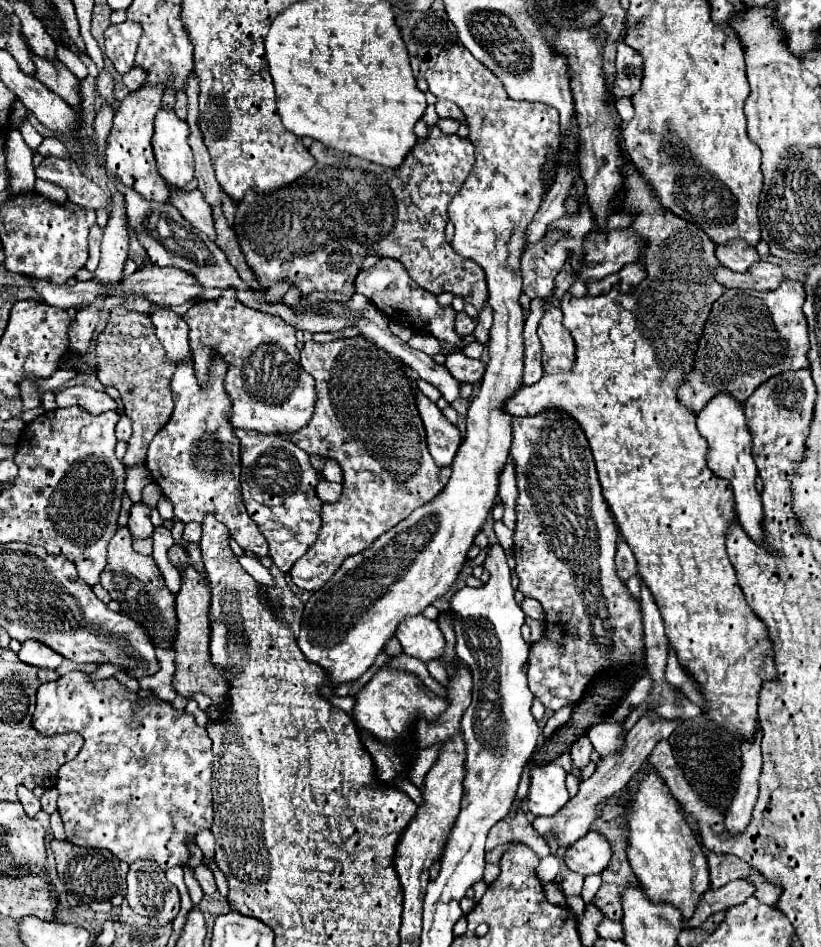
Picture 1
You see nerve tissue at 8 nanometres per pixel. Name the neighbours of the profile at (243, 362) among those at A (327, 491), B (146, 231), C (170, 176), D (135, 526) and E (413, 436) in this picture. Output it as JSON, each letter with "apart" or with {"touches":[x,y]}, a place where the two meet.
{"A":"apart","B":{"touches":[230,287]},"C":"apart","D":"apart","E":{"touches":[316,398]}}

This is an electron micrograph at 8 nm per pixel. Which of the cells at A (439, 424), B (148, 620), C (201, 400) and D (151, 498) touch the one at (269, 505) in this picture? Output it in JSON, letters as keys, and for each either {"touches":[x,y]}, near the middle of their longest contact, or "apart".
{"A":"apart","B":"apart","C":{"touches":[241,494]},"D":"apart"}

